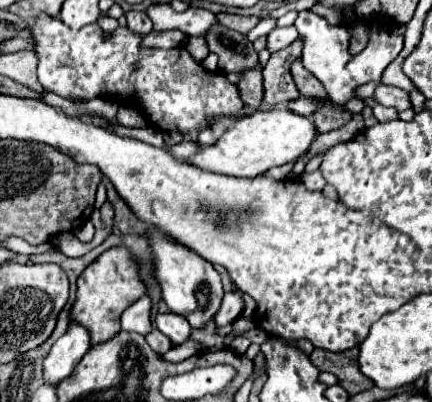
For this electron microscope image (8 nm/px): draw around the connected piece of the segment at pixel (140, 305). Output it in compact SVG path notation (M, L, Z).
M143 295L137 303L133 303L131 307L127 307L123 311L121 329L147 335L153 329L151 319L149 319L149 311L151 311L151 299L147 295Z

